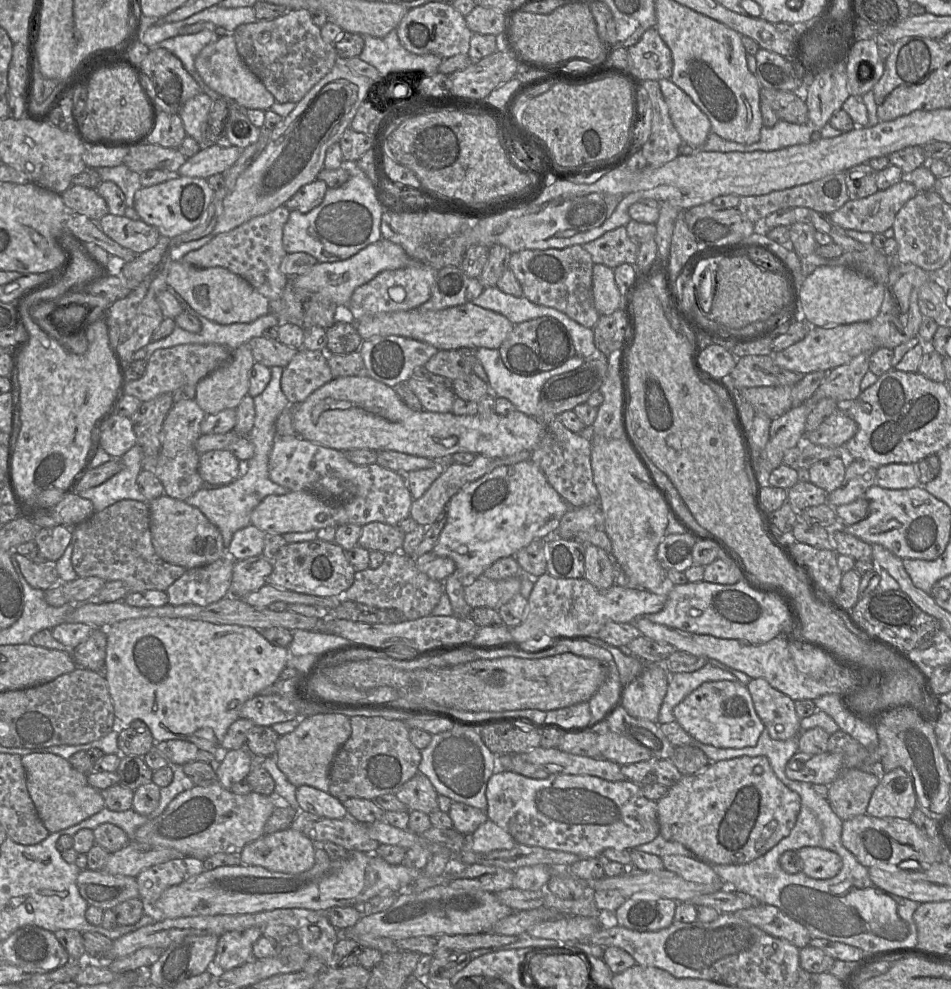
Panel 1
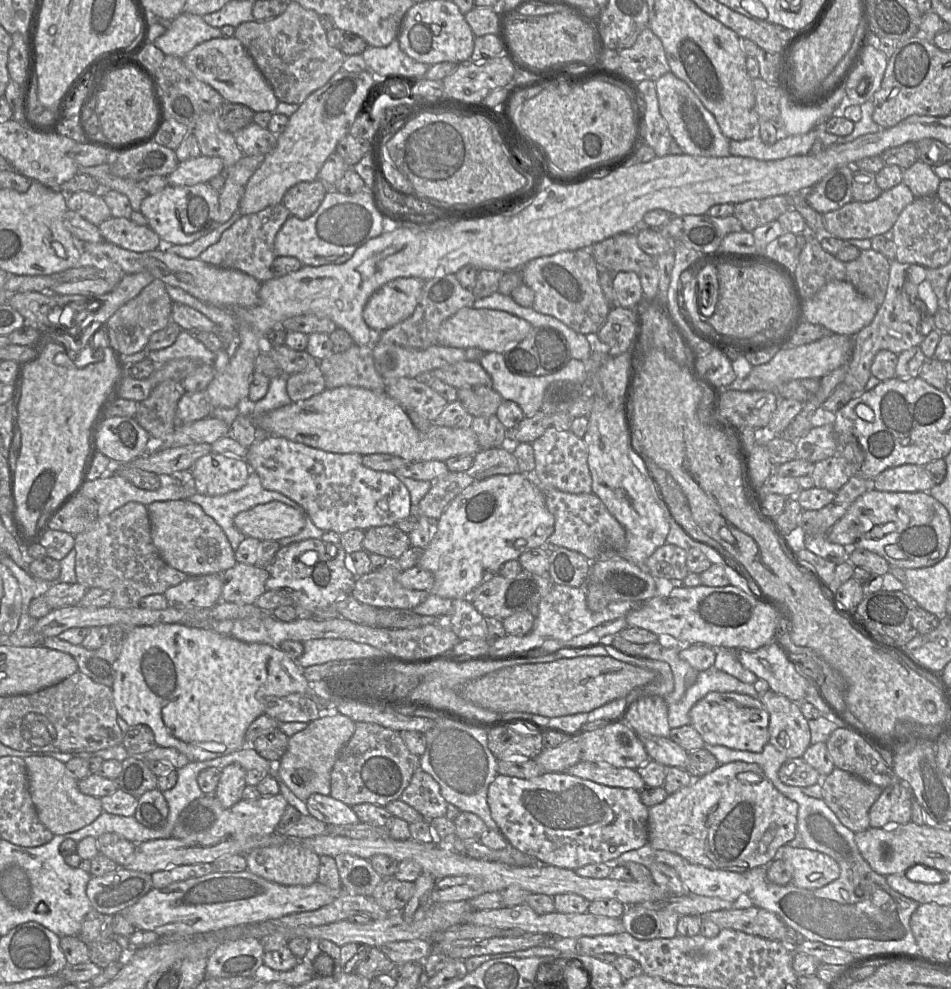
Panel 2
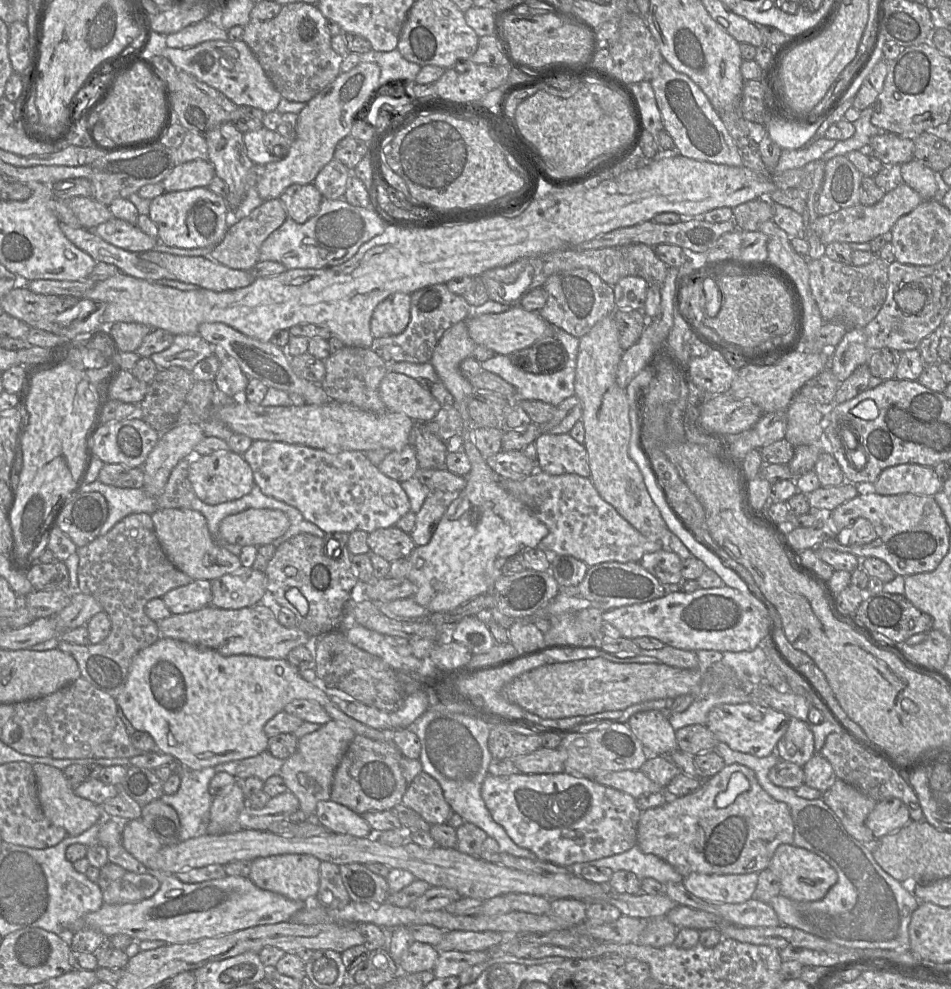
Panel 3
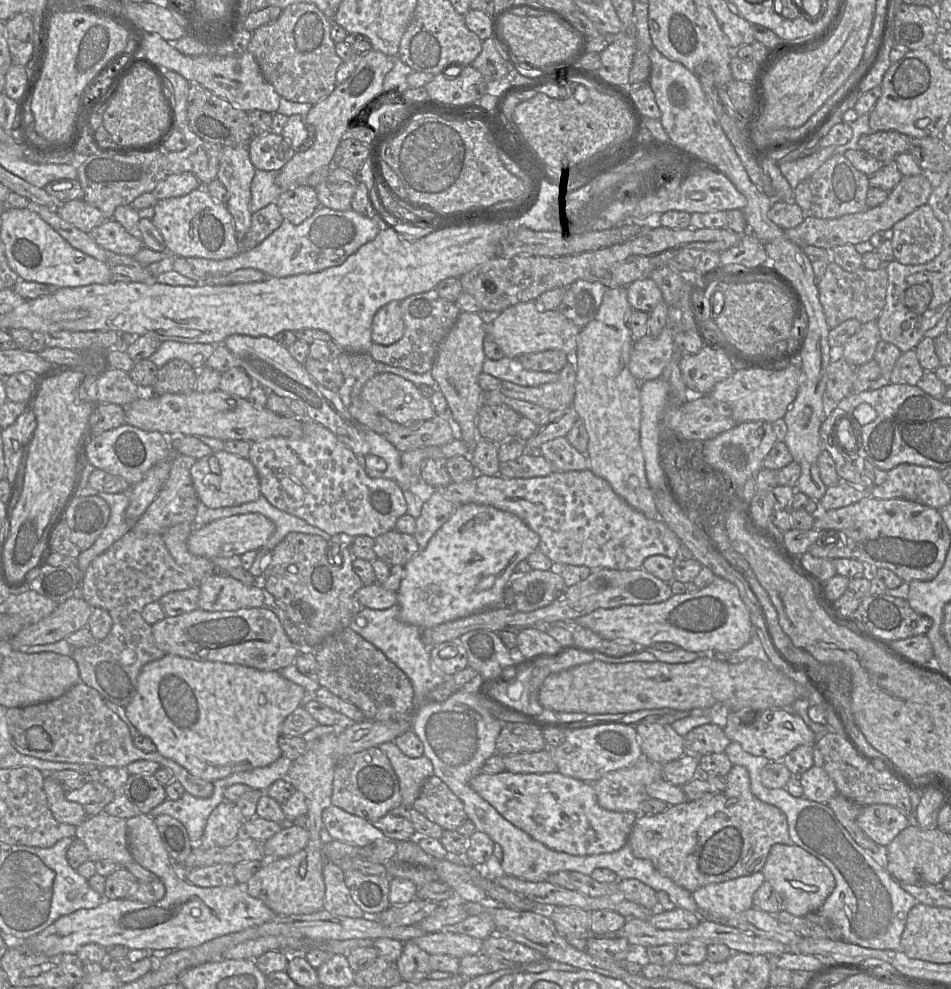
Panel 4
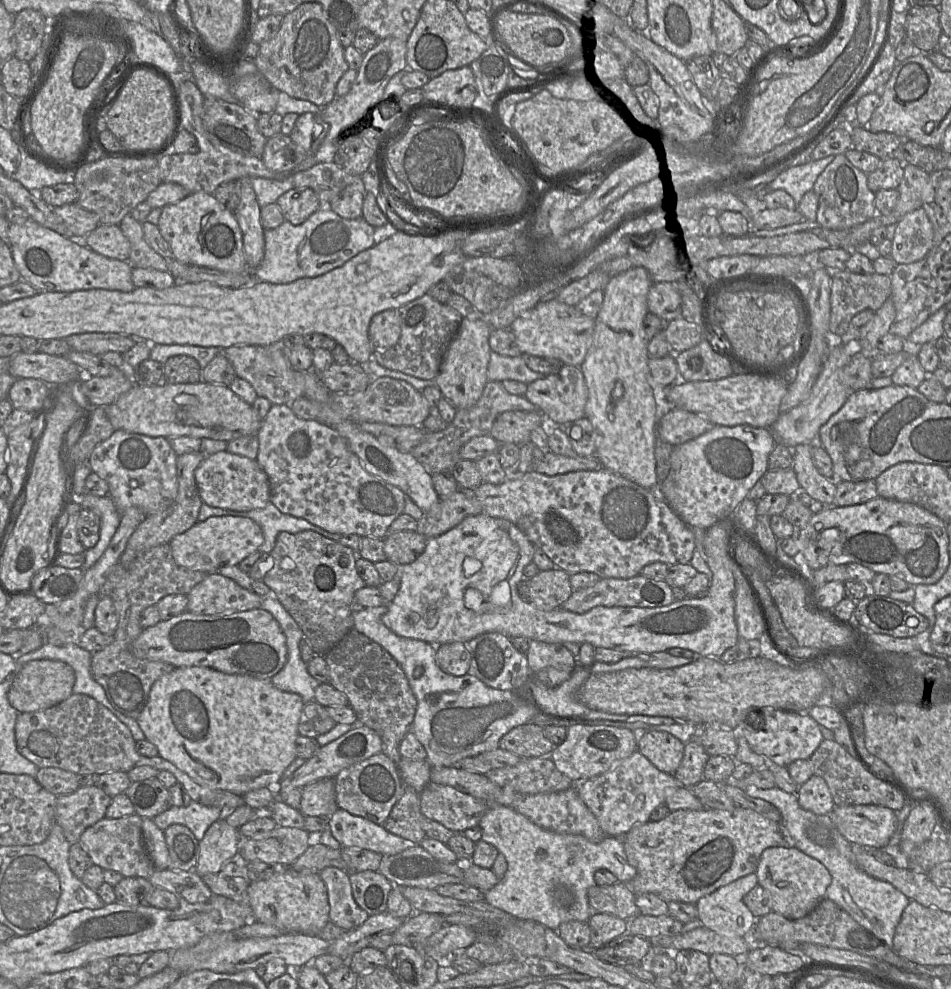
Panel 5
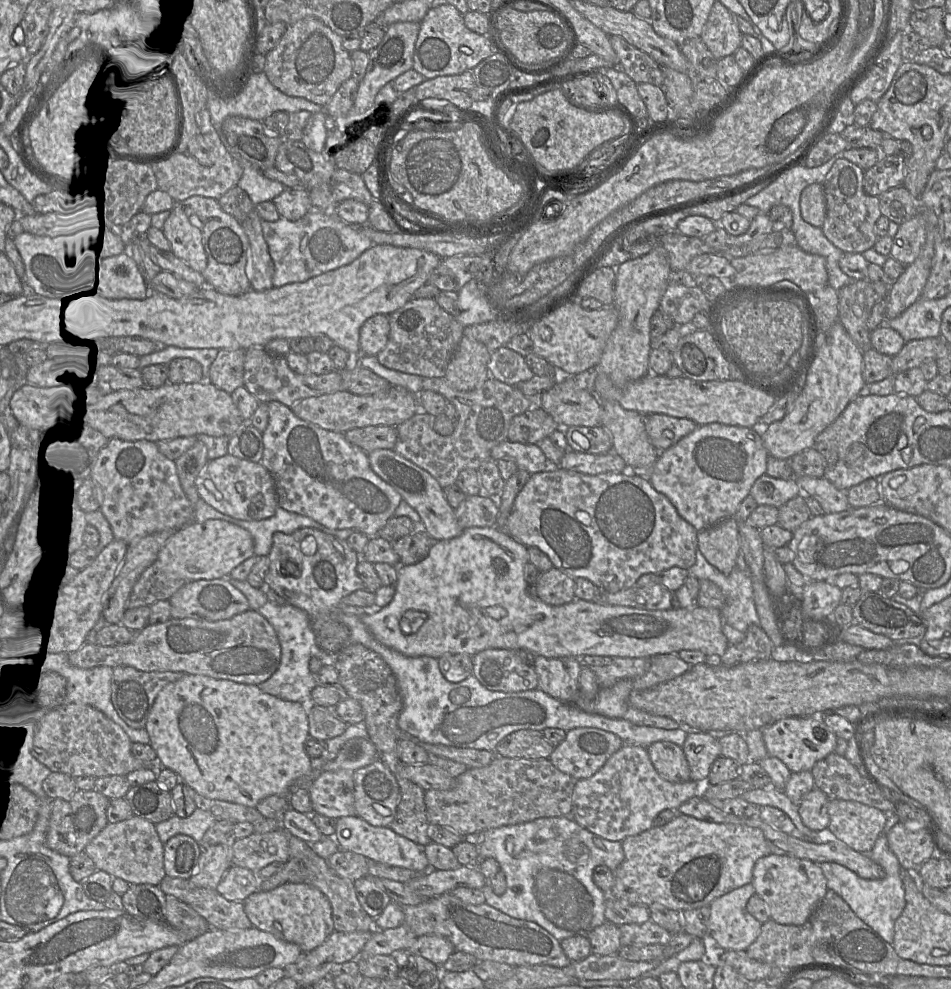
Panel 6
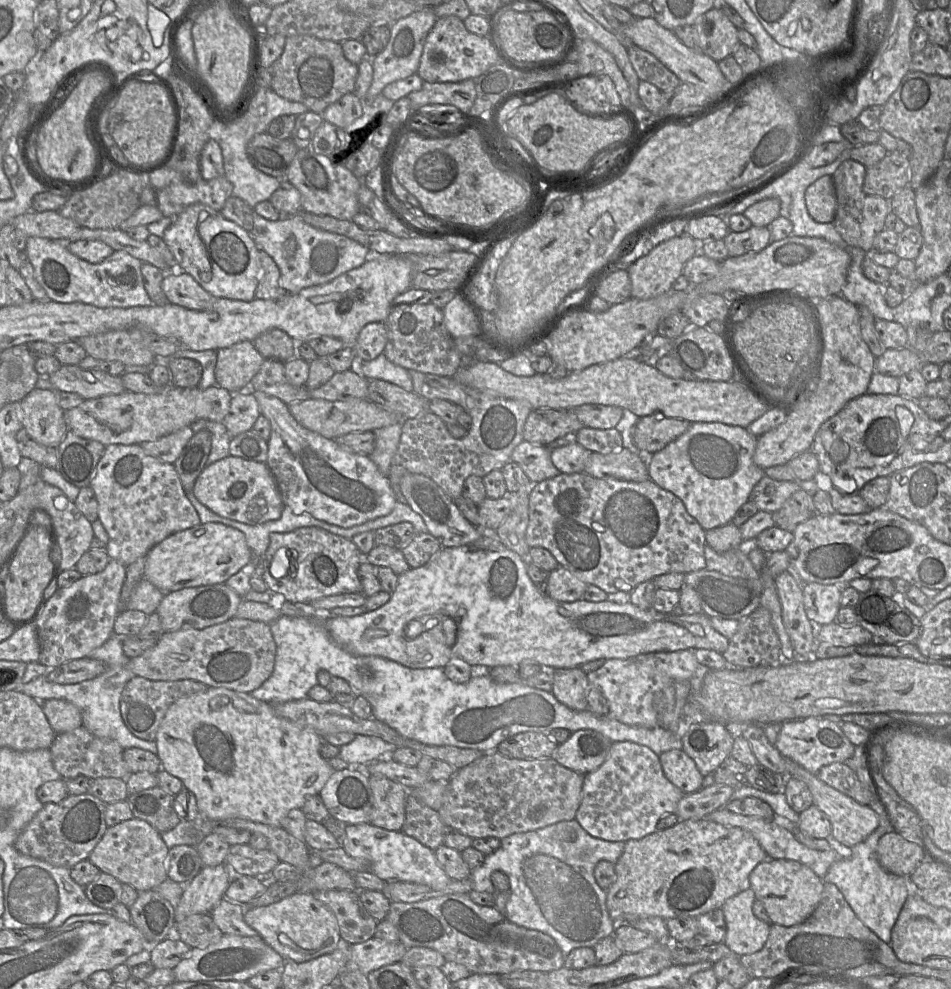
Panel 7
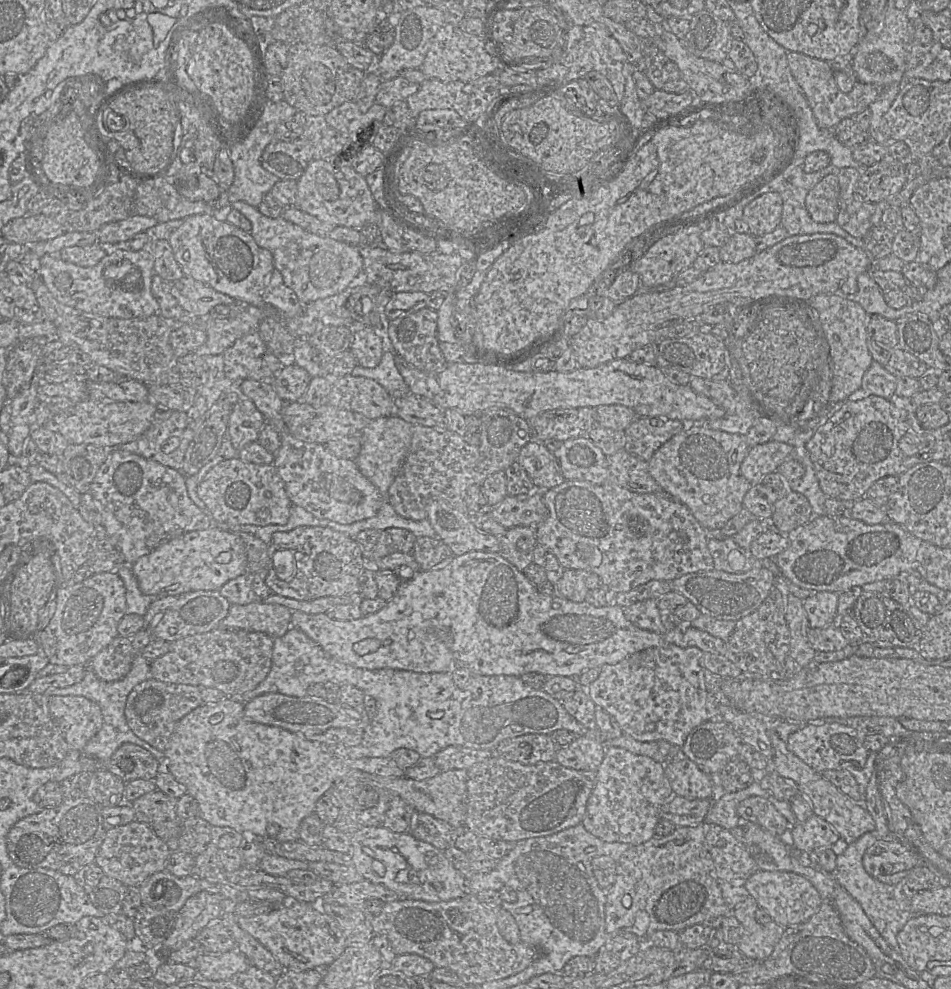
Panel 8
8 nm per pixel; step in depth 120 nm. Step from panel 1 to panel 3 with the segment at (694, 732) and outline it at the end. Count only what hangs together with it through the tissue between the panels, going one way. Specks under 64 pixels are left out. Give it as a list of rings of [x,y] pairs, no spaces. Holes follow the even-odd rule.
[[[753,703],[720,704],[710,710],[706,726],[718,742],[727,744],[734,751],[761,758],[775,752],[777,742],[787,730],[788,721],[788,715],[772,707]]]

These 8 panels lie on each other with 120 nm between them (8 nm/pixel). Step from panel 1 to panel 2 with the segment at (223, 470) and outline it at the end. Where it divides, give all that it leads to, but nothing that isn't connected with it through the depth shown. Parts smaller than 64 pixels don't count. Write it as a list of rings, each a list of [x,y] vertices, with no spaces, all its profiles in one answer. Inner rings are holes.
[[[210,452],[190,468],[196,492],[219,496],[241,489],[247,482],[250,467],[246,459]]]

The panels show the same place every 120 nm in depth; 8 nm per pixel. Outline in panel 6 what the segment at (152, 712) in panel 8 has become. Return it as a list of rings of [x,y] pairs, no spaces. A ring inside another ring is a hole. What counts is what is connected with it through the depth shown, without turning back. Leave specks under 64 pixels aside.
[[[133,667],[113,668],[112,704],[128,726],[143,729],[158,693],[183,675],[181,672],[144,672]]]

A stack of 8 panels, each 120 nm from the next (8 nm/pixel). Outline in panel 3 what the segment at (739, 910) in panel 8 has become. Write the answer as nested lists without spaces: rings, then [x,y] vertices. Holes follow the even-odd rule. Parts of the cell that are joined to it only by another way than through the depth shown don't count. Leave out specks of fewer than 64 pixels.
[[[758,873],[700,874],[683,878],[682,884],[693,895],[716,903],[743,903],[753,898]]]

